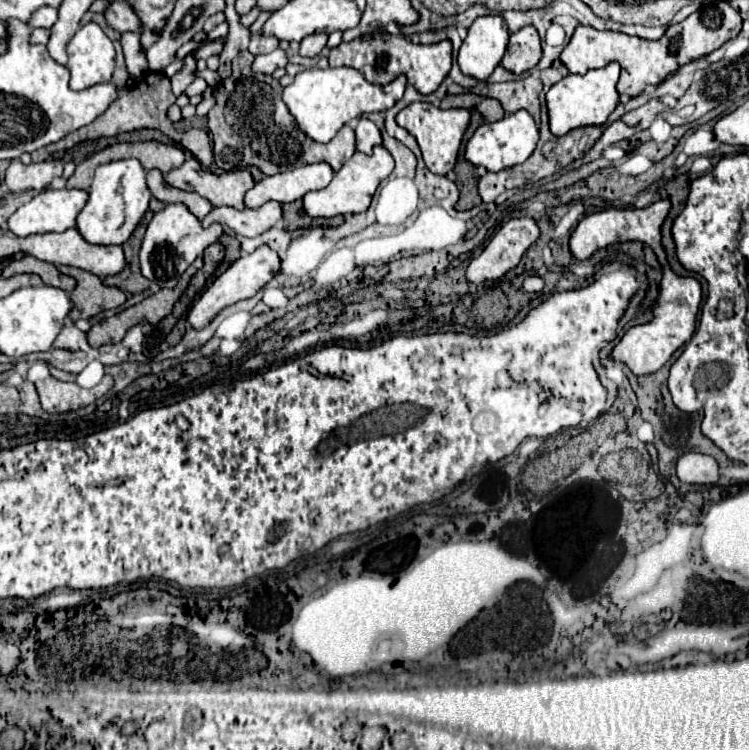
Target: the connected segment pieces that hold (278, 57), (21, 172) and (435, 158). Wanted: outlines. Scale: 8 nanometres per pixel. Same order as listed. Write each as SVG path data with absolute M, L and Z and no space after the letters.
M277 47L275 51L267 53L267 55L257 55L255 61L253 61L253 71L257 73L265 73L265 75L271 75L275 69L279 67L285 67L289 63L289 57L287 57L287 51Z
M13 159L5 171L5 185L11 193L21 193L27 189L41 191L55 177L61 177L63 163L59 159L47 159L43 163L23 165L19 159Z
M411 103L405 109L399 111L397 123L399 127L407 129L419 143L425 165L435 173L435 175L447 175L455 167L457 151L463 141L463 133L469 125L469 111L467 109L439 109L431 103Z

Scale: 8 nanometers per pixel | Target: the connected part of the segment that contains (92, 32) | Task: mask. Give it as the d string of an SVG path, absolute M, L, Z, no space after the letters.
M87 23L67 43L71 89L109 83L115 71L115 47L97 23Z

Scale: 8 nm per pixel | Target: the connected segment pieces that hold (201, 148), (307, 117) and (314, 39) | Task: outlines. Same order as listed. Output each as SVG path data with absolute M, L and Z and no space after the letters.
M187 131L185 133L185 141L187 139L195 139L195 151L191 151L197 161L205 167L211 165L213 161L213 149L211 149L211 141L209 141L209 135L205 131Z
M311 67L297 73L293 83L283 89L283 101L305 135L319 143L329 143L345 123L393 107L403 97L406 86L407 79L403 74L383 86L369 83L365 75L353 67Z
M325 33L307 35L307 37L303 37L303 41L301 41L301 51L299 51L299 53L301 53L303 57L315 57L315 55L319 55L319 53L323 51L325 43L327 43L327 35L325 35Z

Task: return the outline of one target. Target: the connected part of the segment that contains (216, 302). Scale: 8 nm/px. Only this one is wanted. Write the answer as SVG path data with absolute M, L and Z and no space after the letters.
M267 245L257 247L253 253L243 255L243 257L239 257L235 263L231 263L231 267L229 267L225 273L221 273L221 275L213 281L213 285L207 287L207 289L201 293L201 297L199 297L199 299L193 303L193 307L191 307L187 321L191 323L193 329L203 329L203 327L207 327L209 321L211 321L221 309L225 309L227 305L233 305L233 303L237 303L237 301L241 301L241 299L253 297L265 283L269 283L269 281L273 279L275 273L279 273L279 257L277 257L277 253L275 253L271 247L267 247Z

